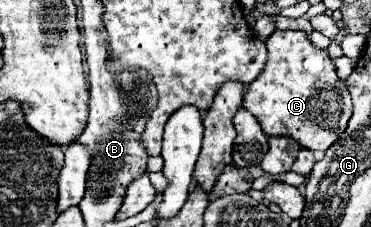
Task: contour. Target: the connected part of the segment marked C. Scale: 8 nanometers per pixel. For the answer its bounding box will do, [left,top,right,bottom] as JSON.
[243,30,353,152]

